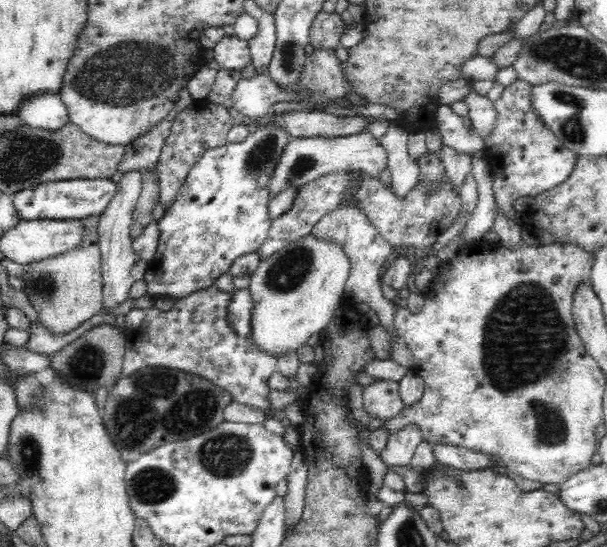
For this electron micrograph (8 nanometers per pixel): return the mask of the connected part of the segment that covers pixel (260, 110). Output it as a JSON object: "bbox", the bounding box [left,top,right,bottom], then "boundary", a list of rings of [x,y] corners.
{"bbox":[232,75,297,121],"boundary":[[[255,75],[253,79],[242,79],[232,94],[232,103],[246,119],[261,121],[271,112],[271,106],[279,101],[293,101],[297,95],[289,95],[279,89],[268,75]]]}

